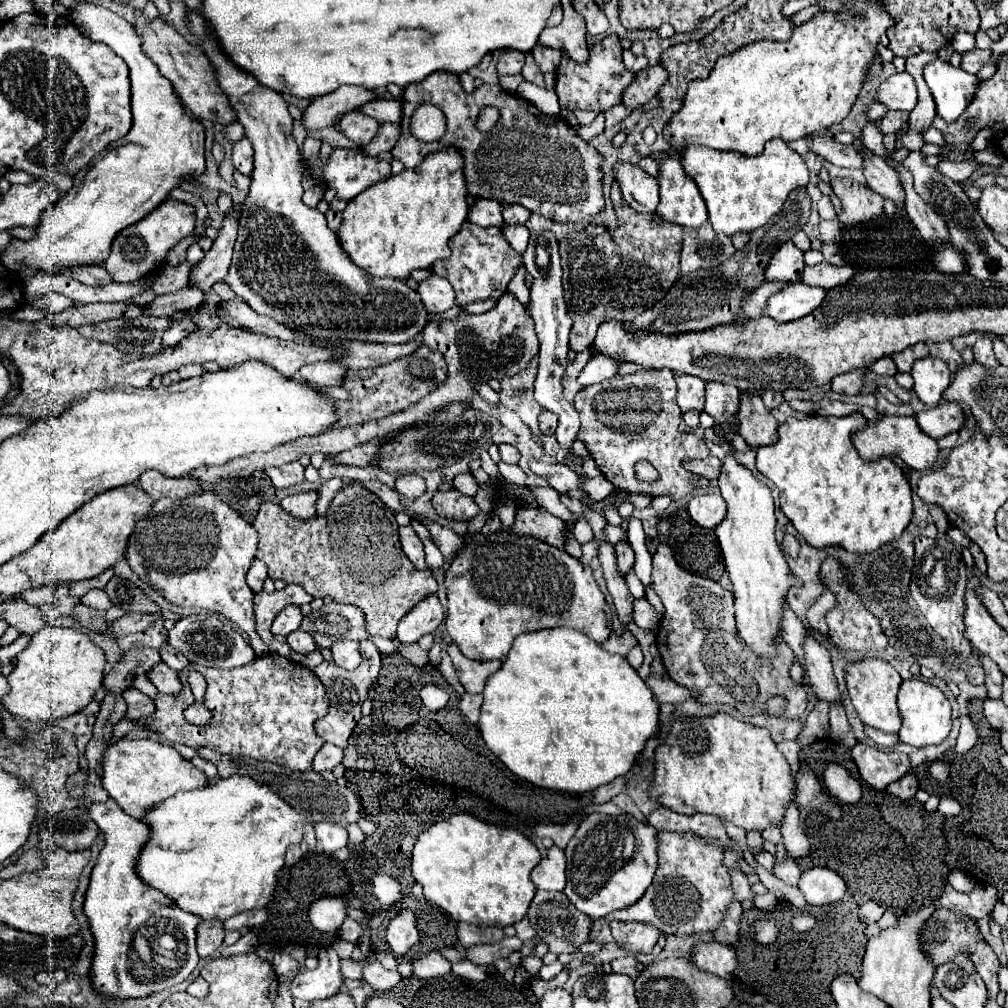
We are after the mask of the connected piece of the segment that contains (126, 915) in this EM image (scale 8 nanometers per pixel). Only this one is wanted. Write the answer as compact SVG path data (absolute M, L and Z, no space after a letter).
M108 798L102 804L92 804L90 808L92 820L98 824L98 828L104 832L106 844L100 850L98 862L90 876L90 886L86 892L84 912L90 920L94 938L96 938L96 952L92 962L92 982L96 986L96 992L112 996L112 998L140 998L150 996L152 992L162 992L174 984L184 982L192 970L198 966L198 954L196 954L196 928L202 922L200 916L194 916L190 912L182 912L176 908L176 904L164 896L160 890L146 884L138 872L138 858L142 848L150 842L152 830L148 822L136 820L122 812L122 808Z

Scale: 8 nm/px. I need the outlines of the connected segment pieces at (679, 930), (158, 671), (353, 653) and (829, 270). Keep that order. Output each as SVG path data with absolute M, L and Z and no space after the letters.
M660 832L658 870L646 894L632 906L610 912L604 918L592 920L590 938L594 938L604 924L610 922L644 922L656 926L662 934L692 936L716 932L722 924L730 904L734 902L728 868L722 864L724 852L716 842L708 842L694 832Z
M164 662L158 664L156 668L152 668L148 672L148 678L152 680L152 684L162 692L162 694L170 694L170 696L178 696L182 692L182 682L178 678L176 672L172 672L172 668L168 668Z
M340 640L340 644L334 644L330 650L334 662L346 670L354 670L362 664L362 654L356 640Z
M820 262L820 264L814 264L814 266L806 266L804 272L800 274L798 282L830 290L830 288L836 288L840 284L846 284L854 276L856 276L856 268L850 266L850 264L834 266L830 262Z

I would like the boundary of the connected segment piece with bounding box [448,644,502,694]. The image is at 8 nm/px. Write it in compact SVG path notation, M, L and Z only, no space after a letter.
M456 644L448 646L448 654L452 658L452 664L456 668L456 676L460 684L466 688L466 692L476 692L480 694L484 690L484 684L488 676L492 676L500 668L500 660L490 660L490 662L476 662L470 658L464 658L460 648Z

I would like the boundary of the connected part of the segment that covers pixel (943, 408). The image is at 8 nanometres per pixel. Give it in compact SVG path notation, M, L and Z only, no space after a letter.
M946 402L946 404L938 404L930 410L918 412L916 420L918 420L918 426L928 436L932 436L934 440L940 440L942 436L948 436L952 432L962 430L966 424L966 414L960 408L960 404Z

